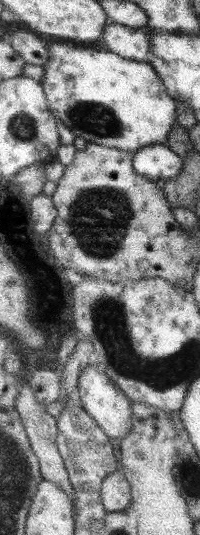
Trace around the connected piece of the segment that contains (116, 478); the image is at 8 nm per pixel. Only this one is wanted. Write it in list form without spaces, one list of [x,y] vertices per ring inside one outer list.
[[[121,469],[107,476],[101,492],[103,506],[109,514],[121,514],[133,502],[132,486]]]

